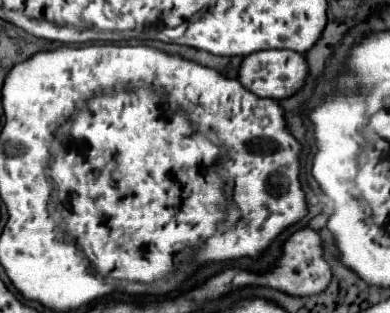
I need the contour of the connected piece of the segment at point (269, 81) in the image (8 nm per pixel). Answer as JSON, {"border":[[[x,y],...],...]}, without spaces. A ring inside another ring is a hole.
{"border":[[[265,50],[265,52],[253,52],[243,58],[237,80],[247,88],[249,92],[261,96],[261,98],[273,98],[281,100],[297,92],[297,88],[303,84],[307,74],[305,58],[293,50]]]}

